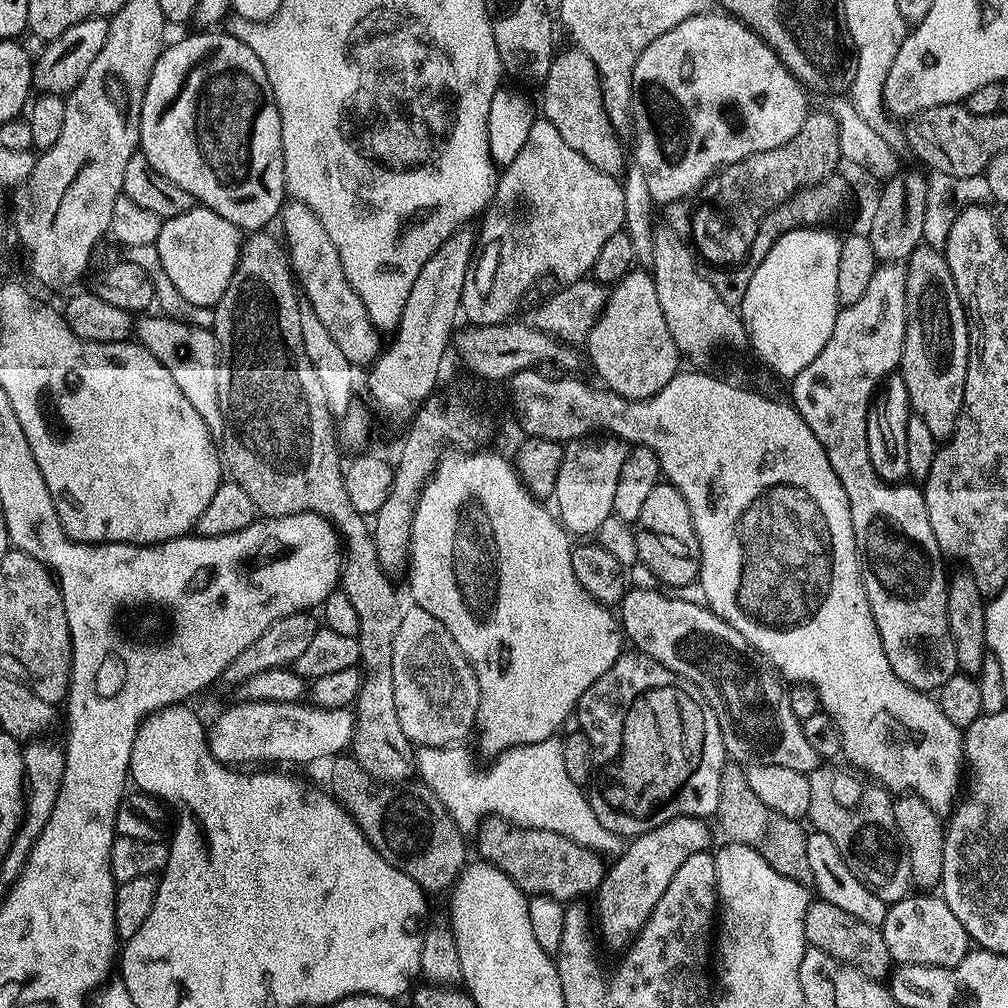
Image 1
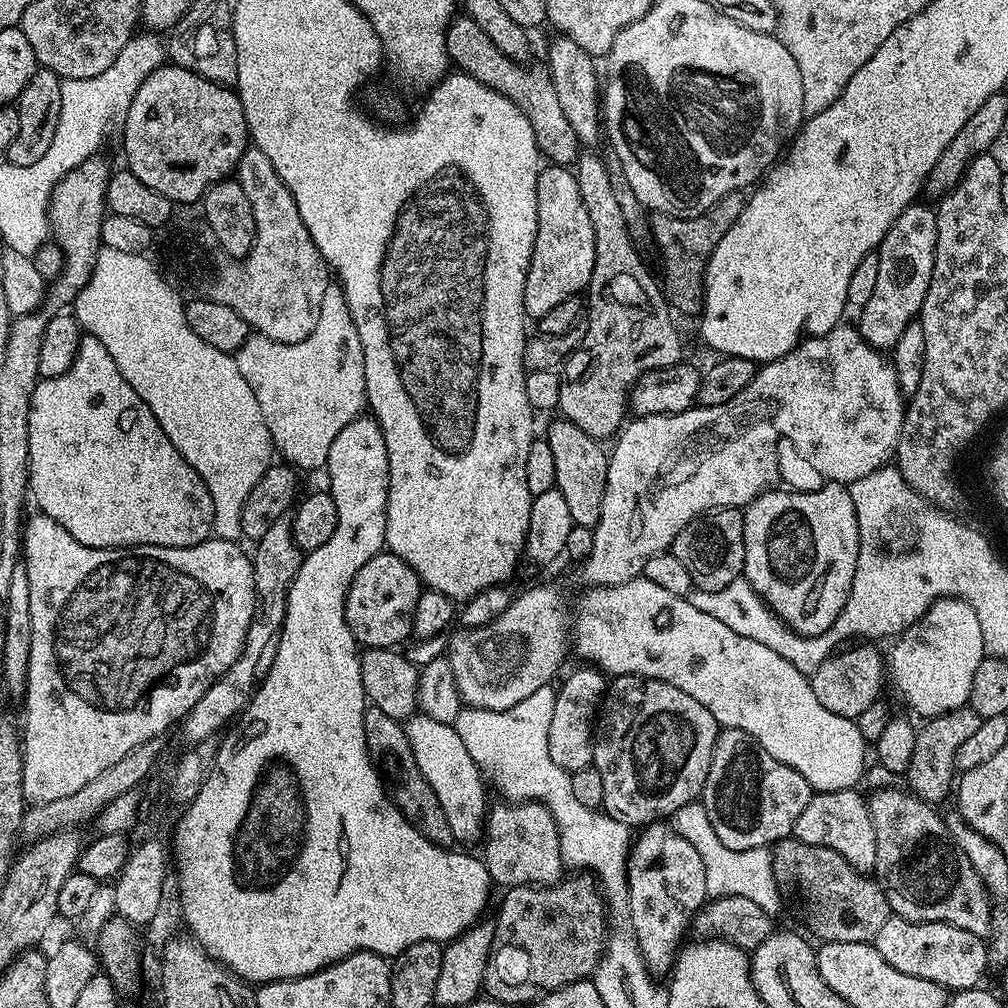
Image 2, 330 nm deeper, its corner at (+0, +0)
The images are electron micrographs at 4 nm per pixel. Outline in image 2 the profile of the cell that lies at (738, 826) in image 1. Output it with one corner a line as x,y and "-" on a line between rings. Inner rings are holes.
795,838
778,841
771,849
771,854
777,884
785,889
797,888
804,895
812,911
808,924
817,941
863,944
875,941
878,930
882,930
892,911
884,889
871,875
854,870
854,866
850,866
850,862
846,862
838,850
810,846

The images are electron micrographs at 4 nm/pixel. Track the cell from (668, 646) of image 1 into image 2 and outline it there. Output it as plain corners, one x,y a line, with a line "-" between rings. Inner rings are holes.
556,418
548,428
546,439
554,454
555,488
561,492
562,498
566,498
573,525
577,528
595,528
602,514
602,498
606,494
609,453
597,437
586,434
584,427
575,420

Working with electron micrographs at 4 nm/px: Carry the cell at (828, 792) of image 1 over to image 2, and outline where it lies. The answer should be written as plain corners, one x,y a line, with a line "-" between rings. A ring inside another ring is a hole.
880,788
873,796
867,797
870,818
874,822
875,841
878,842
874,876
884,889
891,911
904,920
916,920
920,924
953,924
962,930
970,930
970,934
975,936
987,937
992,931
994,904
984,891
978,870
970,866
970,858
966,858
966,854
962,854
960,847
952,840
945,817
940,817
929,801
904,792
896,788

